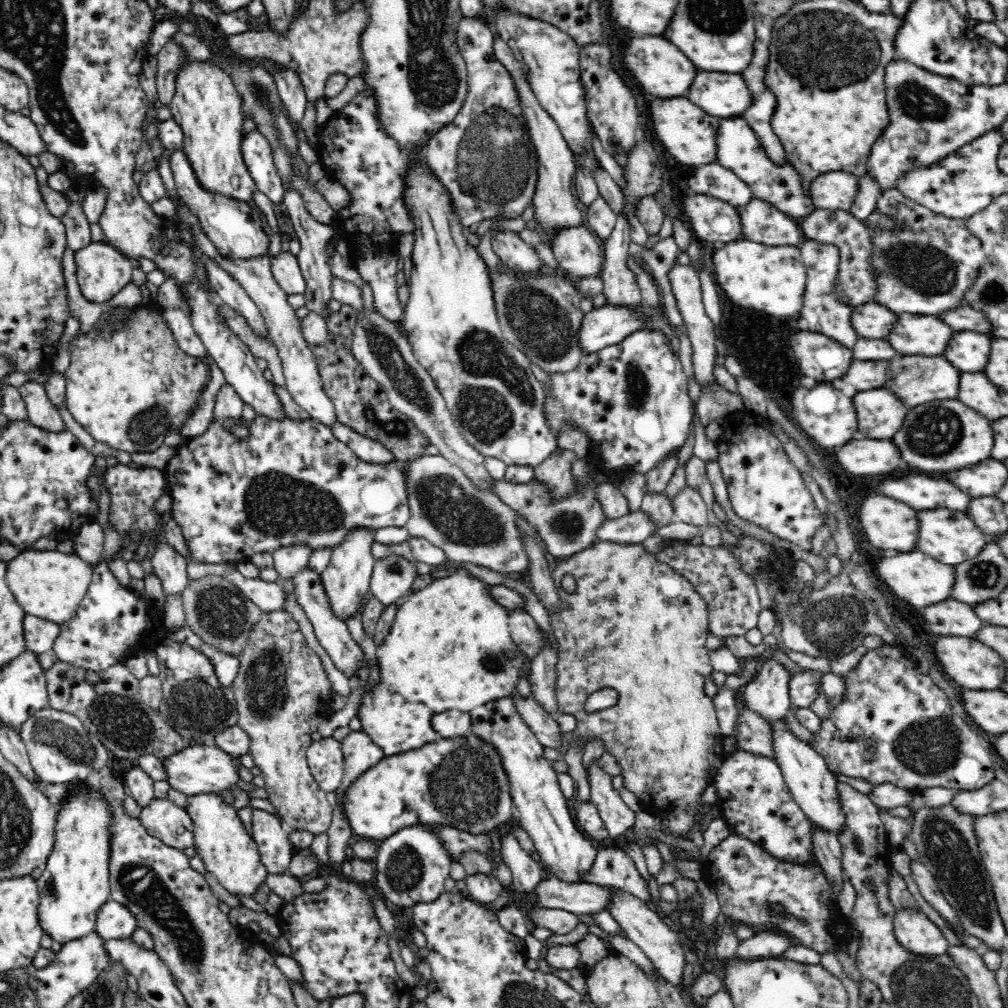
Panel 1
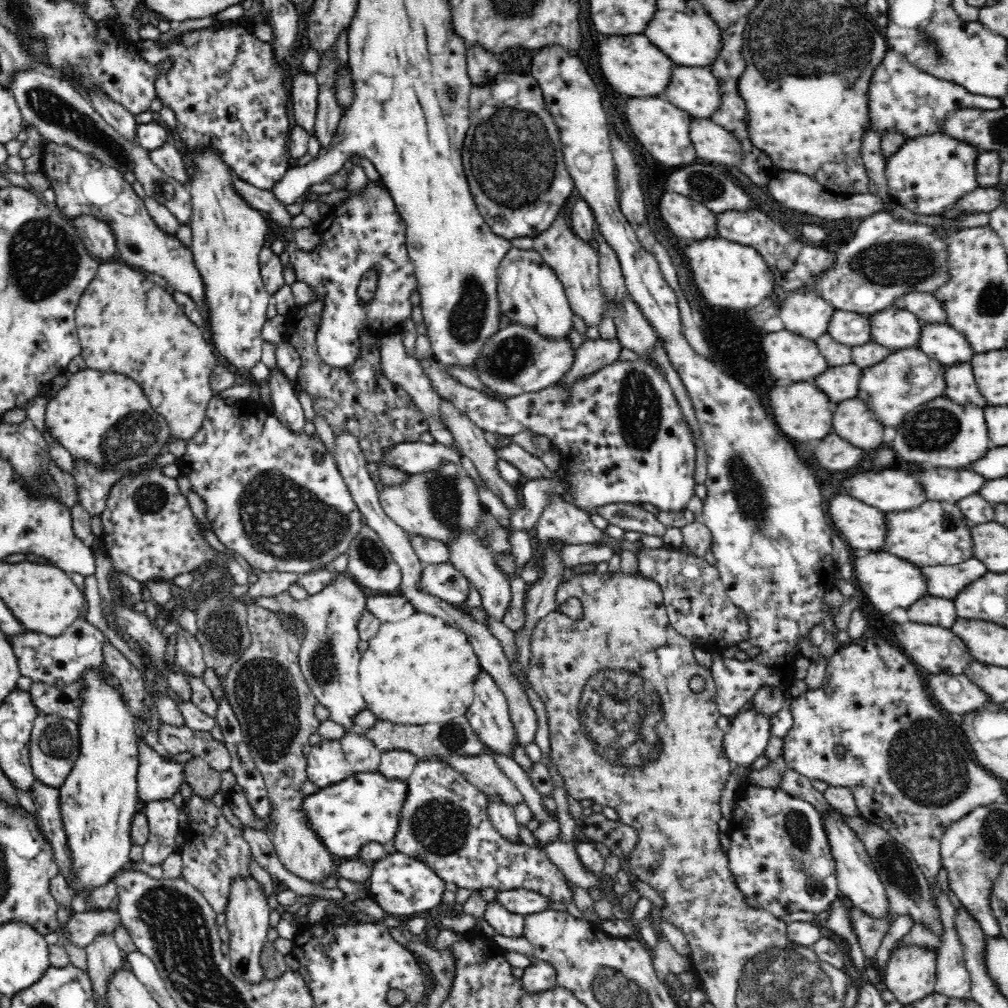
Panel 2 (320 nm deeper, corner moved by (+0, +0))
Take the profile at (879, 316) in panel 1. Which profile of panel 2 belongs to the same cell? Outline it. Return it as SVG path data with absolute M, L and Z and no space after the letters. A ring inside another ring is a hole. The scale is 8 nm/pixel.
M835 310L827 327L834 341L849 347L872 341L870 330L868 316L842 310Z

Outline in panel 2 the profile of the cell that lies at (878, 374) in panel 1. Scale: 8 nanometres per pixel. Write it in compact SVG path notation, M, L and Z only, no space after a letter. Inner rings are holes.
M854 363L841 367L828 367L822 374L814 376L812 382L830 402L839 402L855 398L862 369Z

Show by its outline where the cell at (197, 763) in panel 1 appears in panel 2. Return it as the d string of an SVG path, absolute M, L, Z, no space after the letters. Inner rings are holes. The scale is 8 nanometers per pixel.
M138 738L139 767L137 771L138 797L142 806L158 800L172 799L184 781L183 765L159 756L145 738Z

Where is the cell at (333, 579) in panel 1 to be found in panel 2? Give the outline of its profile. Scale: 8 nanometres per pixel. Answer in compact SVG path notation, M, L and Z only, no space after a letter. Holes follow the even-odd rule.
M342 574L334 579L323 591L315 595L308 595L303 600L295 600L288 591L281 592L275 597L260 597L256 603L272 612L293 612L305 620L305 634L298 652L299 665L310 691L314 693L316 700L330 710L330 720L345 729L345 736L353 733L354 720L360 712L366 709L364 697L358 684L359 662L362 654L356 644L360 642L357 624L360 612L366 610L366 596L368 591L352 580L347 574Z

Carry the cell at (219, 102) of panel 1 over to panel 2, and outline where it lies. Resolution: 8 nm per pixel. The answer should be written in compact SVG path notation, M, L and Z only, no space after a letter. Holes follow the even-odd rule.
M208 147L199 153L189 155L195 164L195 175L188 189L192 195L192 220L191 229L193 234L191 252L194 265L199 271L204 284L204 307L209 315L208 325L212 336L210 338L214 350L236 369L250 371L262 356L262 328L268 322L267 306L272 302L272 296L266 291L262 281L259 266L259 254L266 244L269 218L263 212L256 210L232 187L232 178L236 177L222 163L220 155L216 155L212 148Z

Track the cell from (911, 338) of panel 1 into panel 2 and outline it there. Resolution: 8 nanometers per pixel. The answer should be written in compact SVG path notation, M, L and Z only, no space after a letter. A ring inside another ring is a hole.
M893 305L868 317L870 336L878 344L892 351L916 348L922 322L912 312Z

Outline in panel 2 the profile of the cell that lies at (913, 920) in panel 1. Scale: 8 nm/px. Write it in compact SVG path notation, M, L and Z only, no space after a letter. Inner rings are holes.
M904 945L893 950L882 979L902 1005L917 1003L935 992L937 954Z

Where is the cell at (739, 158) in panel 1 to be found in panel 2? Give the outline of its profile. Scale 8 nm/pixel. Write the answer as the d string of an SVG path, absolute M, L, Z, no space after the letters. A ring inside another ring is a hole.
M692 118L690 140L696 150L696 156L710 162L735 166L742 156L742 147L734 140L734 136L730 136L730 132L710 120Z

